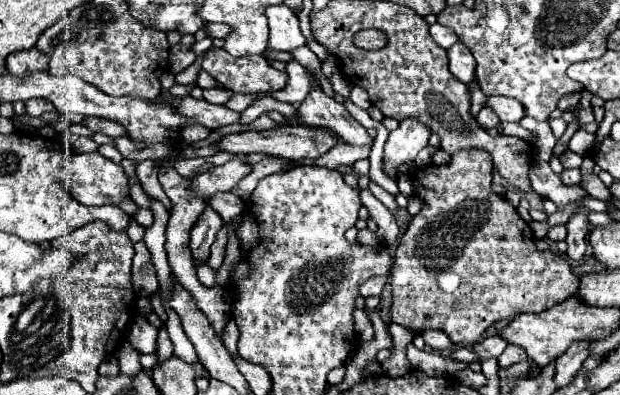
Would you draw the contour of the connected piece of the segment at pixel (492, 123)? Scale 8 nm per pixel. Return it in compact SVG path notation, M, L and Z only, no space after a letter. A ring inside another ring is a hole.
M488 107L480 109L480 113L478 113L476 121L478 121L484 129L494 129L494 127L498 127L498 123L500 123L500 119L496 117L496 113L494 113L494 111L490 111Z

